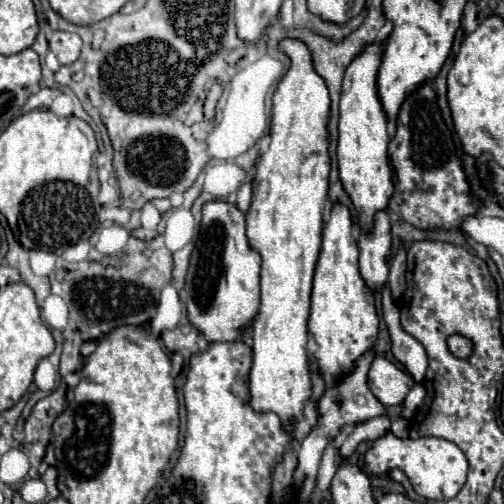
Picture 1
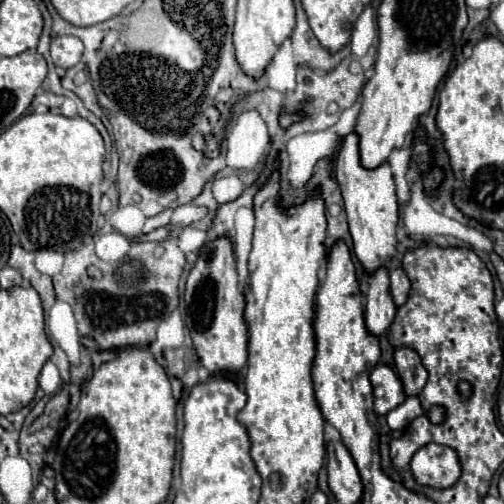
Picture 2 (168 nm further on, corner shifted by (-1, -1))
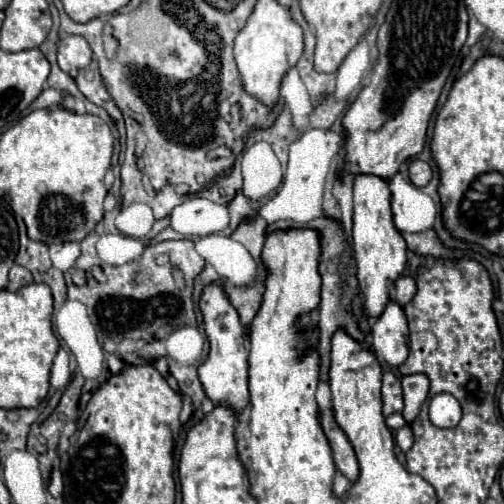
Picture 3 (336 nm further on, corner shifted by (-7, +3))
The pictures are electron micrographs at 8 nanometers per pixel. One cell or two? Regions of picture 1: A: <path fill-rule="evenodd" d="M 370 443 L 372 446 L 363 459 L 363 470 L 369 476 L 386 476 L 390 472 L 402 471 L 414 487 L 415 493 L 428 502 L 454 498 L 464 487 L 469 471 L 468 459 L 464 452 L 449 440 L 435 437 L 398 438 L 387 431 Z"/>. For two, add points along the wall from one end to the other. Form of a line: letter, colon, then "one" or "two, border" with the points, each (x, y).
A: one

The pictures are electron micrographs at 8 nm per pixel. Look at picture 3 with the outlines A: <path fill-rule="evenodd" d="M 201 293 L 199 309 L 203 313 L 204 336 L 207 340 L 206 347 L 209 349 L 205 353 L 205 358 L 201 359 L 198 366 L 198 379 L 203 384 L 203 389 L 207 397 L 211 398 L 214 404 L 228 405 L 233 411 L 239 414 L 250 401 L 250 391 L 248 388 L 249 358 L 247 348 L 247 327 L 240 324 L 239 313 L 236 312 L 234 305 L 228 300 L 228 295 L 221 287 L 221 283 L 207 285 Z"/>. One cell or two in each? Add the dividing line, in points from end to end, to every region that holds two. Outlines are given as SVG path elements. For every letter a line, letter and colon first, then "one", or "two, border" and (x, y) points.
A: one

